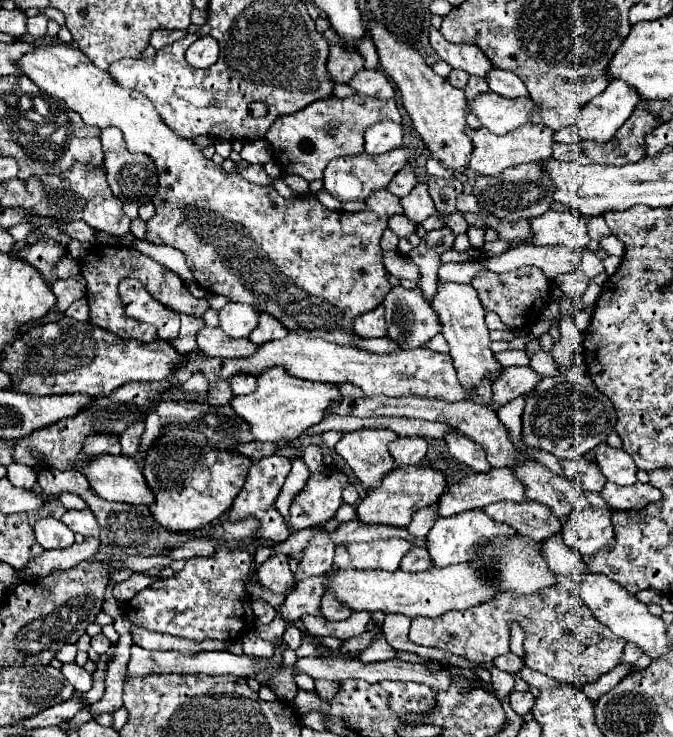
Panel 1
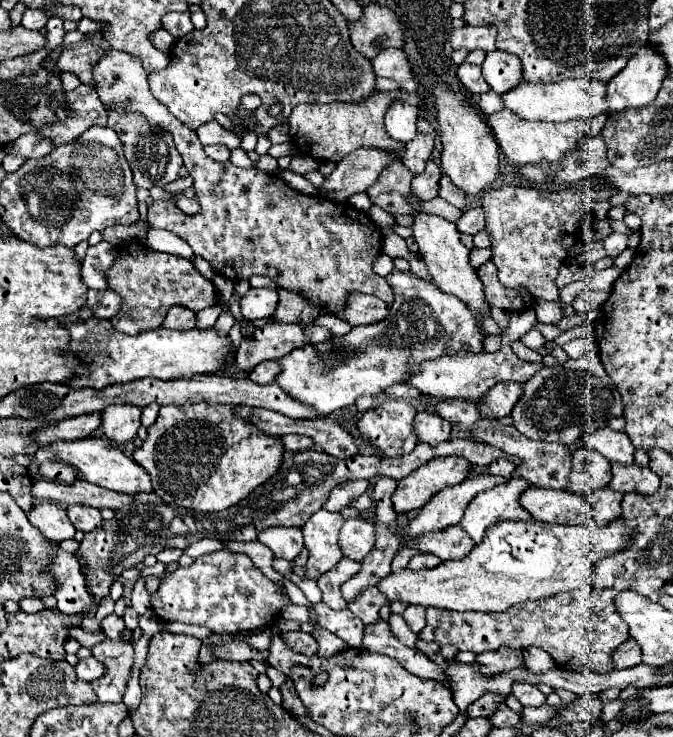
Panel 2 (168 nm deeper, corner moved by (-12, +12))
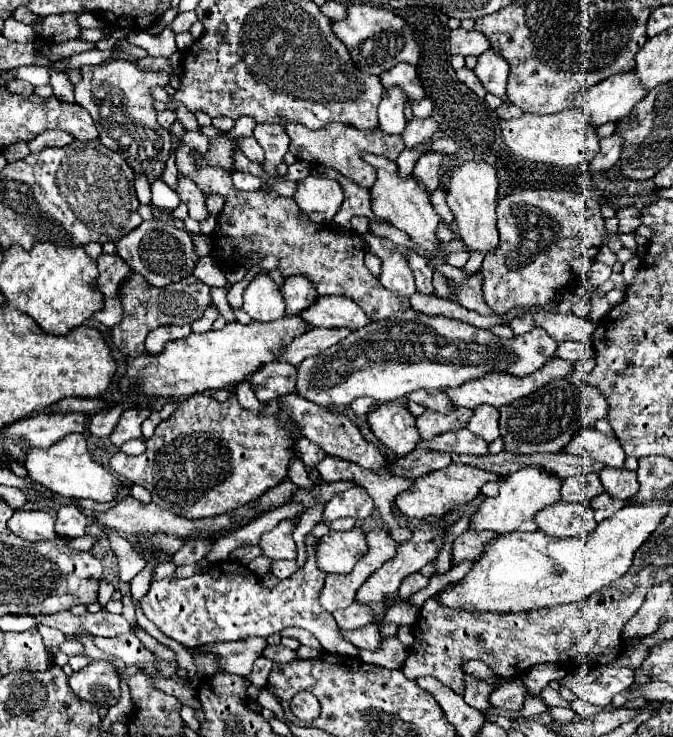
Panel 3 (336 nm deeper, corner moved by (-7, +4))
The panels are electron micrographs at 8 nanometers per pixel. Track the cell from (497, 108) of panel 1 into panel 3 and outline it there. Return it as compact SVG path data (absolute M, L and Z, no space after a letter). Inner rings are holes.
M627 72L609 76L593 88L577 92L573 96L573 106L579 110L589 110L591 122L595 126L603 126L627 116L627 112L631 112L631 108L643 100L645 94L647 92L639 84L637 76L633 72Z

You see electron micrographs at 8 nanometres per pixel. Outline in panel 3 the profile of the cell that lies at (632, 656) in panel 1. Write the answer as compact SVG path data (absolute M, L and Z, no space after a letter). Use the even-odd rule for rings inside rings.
M597 666L587 674L579 672L573 676L565 676L559 680L561 686L573 690L581 700L597 704L605 708L611 698L623 690L627 690L635 682L635 672L629 666Z

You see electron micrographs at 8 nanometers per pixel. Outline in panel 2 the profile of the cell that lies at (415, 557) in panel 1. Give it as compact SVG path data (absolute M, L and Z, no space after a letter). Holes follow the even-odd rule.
M418 554L418 556L414 556L414 558L410 560L408 568L410 568L410 570L420 570L420 568L436 568L440 562L442 562L442 560L440 560L438 556L434 556L434 554Z

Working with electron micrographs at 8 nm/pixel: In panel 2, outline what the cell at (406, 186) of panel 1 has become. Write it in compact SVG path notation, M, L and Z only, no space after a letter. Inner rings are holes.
M418 118L418 132L414 136L414 140L410 140L406 144L406 152L402 156L402 162L412 170L412 174L420 174L424 172L424 166L430 158L430 152L434 148L434 138L428 132L436 132L434 126L430 122L426 122L424 118Z

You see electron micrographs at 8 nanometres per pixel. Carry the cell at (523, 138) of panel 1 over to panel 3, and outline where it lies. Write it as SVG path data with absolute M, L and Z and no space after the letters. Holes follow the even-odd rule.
M563 110L557 114L523 114L521 118L499 120L503 140L511 154L549 166L577 166L581 162L589 162L599 152L599 140L595 134L595 126L591 124L591 116L587 112Z

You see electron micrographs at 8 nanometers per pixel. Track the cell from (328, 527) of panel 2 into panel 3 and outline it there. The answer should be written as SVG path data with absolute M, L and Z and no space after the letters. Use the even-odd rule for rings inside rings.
M309 532L305 536L305 564L291 578L281 580L273 590L263 588L247 566L241 568L241 564L237 562L219 562L213 564L211 570L195 574L191 578L165 578L159 582L153 580L149 592L141 600L141 610L151 622L157 624L157 628L165 636L177 640L187 648L205 646L209 642L245 640L253 636L267 638L289 626L297 626L309 630L319 640L323 650L355 658L359 654L359 648L355 648L343 636L333 614L319 606L317 596L323 588L325 572L317 566L317 546L319 538Z

